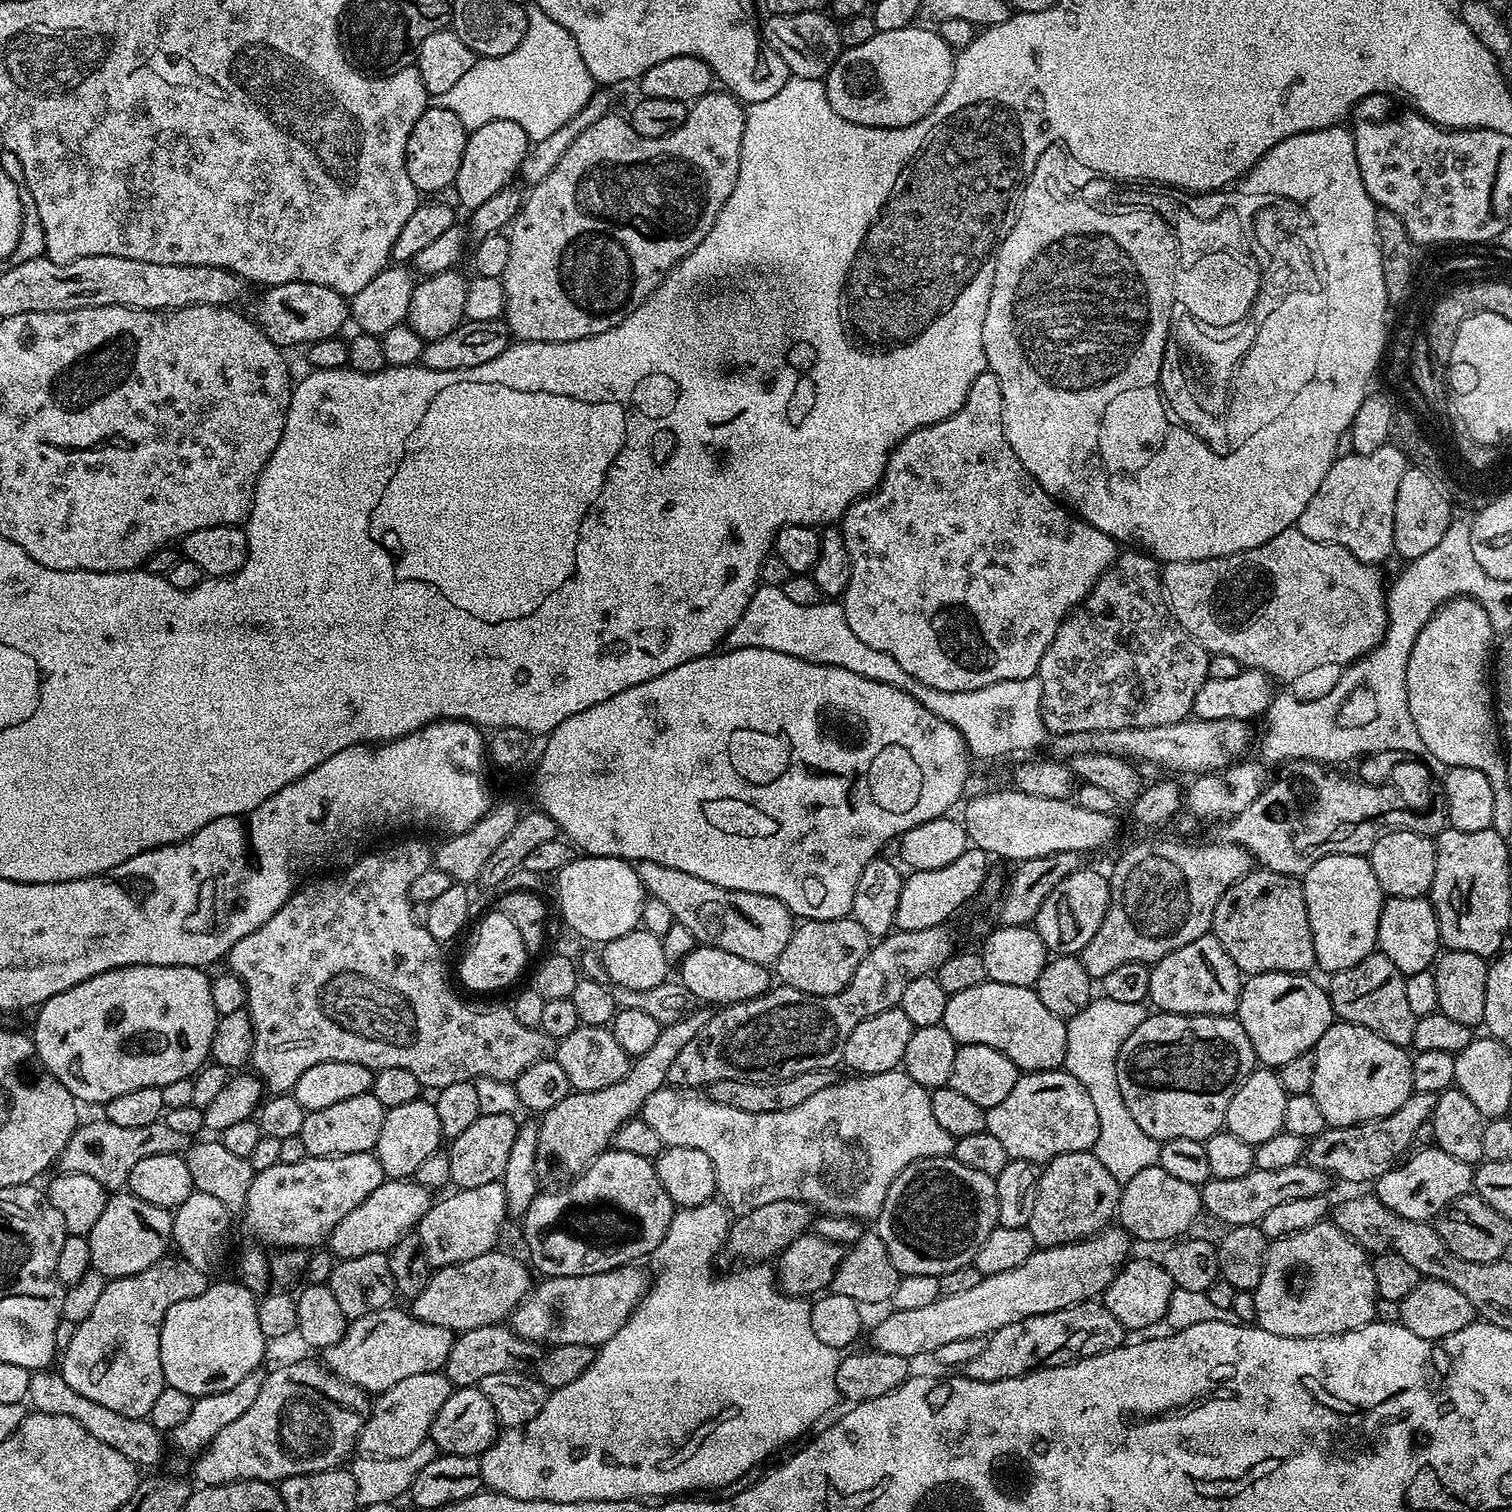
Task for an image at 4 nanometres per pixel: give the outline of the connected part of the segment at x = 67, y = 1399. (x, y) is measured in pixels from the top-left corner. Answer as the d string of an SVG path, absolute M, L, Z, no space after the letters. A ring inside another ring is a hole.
M33 1371L28 1400L35 1411L62 1414L66 1418L74 1418L78 1422L78 1426L82 1426L82 1430L94 1434L94 1438L98 1438L98 1442L106 1442L106 1446L118 1450L118 1454L130 1458L130 1462L134 1462L137 1466L156 1464L164 1456L165 1433L159 1432L147 1418L126 1418L126 1414L117 1414L107 1406L100 1405L99 1402L90 1402L90 1398L82 1398L82 1394L78 1394L78 1390L72 1389L66 1383L66 1378L62 1378L59 1371Z

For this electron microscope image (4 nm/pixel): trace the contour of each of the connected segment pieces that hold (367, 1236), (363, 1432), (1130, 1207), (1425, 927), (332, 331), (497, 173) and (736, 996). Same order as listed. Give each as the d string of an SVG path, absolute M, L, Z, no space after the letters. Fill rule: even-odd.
M385 1178L378 1190L370 1194L370 1198L358 1202L358 1206L354 1206L354 1210L350 1210L350 1214L338 1222L326 1241L327 1247L337 1261L362 1258L362 1254L371 1252L387 1253L388 1249L393 1248L403 1236L409 1235L419 1225L430 1203L428 1196L429 1189L417 1184L415 1179Z
M443 1371L413 1374L410 1378L390 1386L390 1390L375 1397L376 1405L372 1413L367 1413L363 1426L360 1427L358 1448L365 1457L378 1459L402 1458L403 1455L417 1449L418 1444L429 1439L432 1423L442 1410L442 1402L450 1398L454 1385L448 1381Z
M1158 1166L1134 1174L1134 1178L1127 1180L1120 1190L1118 1224L1133 1241L1175 1241L1187 1233L1184 1231L1195 1222L1196 1215L1201 1215L1201 1212L1200 1188L1190 1182L1181 1182Z
M1418 898L1385 899L1382 914L1378 918L1378 934L1376 935L1378 950L1405 976L1427 972L1435 965L1438 953L1441 951L1438 918L1432 908L1431 899ZM1437 951L1437 952L1436 952Z
M286 282L263 289L250 311L251 319L264 329L266 338L282 350L289 350L295 344L307 346L343 333L344 323L350 320L350 304L346 297L330 286L318 286L314 282Z
M495 120L486 122L486 126L478 126L468 132L468 141L462 154L462 166L458 166L454 193L460 199L465 210L482 206L498 190L509 187L512 179L517 179L522 162L530 150L530 141L526 130L518 126L518 122Z
M697 946L680 961L678 980L696 996L697 1001L708 1006L727 1006L743 1000L753 1000L769 991L774 984L774 976L765 965L750 962L750 958L738 958L730 950L715 946Z

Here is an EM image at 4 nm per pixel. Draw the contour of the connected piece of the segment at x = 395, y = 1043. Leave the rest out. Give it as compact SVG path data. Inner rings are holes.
M404 840L401 844L392 844L389 848L380 848L377 852L368 852L361 855L359 858L351 861L348 867L337 871L335 874L328 874L325 880L316 880L313 884L308 884L304 889L293 891L292 897L282 906L282 910L278 910L278 914L274 914L274 918L270 918L266 922L262 922L262 926L258 926L258 930L254 930L250 934L246 934L246 938L242 938L238 942L234 942L234 946L229 950L226 957L227 967L238 977L238 979L244 983L248 988L248 1002L246 1005L246 1011L250 1019L252 1019L252 1029L254 1030L254 1042L252 1043L252 1059L250 1061L250 1068L255 1075L259 1076L264 1081L264 1087L269 1093L272 1094L288 1094L293 1091L298 1082L298 1078L302 1078L302 1074L306 1074L306 1070L310 1070L310 1066L318 1066L318 1062L358 1062L362 1066L373 1070L379 1070L381 1068L405 1068L410 1070L410 1074L414 1074L414 1078L418 1078L418 1082L425 1089L432 1088L431 1090L439 1090L450 1086L450 1082L462 1082L463 1080L471 1080L473 1082L479 1081L479 1076L484 1080L508 1080L504 1082L515 1082L522 1070L526 1070L534 1062L551 1057L554 1052L554 1041L552 1037L547 1036L545 1032L541 1032L539 1028L527 1028L522 1026L522 1022L518 1022L518 1018L514 1018L511 1007L505 1006L504 1008L500 1004L467 1004L462 997L456 996L454 989L448 985L448 976L444 973L444 956L442 953L441 945L437 944L436 939L424 929L423 923L418 919L412 911L414 911L414 905L410 897L408 897L408 891L413 882L421 874L426 874L426 870L433 867L434 864L434 852L430 847L427 848L420 840Z

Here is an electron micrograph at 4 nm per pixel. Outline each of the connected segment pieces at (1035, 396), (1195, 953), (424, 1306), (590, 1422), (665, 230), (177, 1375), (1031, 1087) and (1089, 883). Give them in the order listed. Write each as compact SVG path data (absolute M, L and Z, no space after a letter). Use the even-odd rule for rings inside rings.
M1333 126L1294 134L1282 142L1275 144L1243 177L1242 184L1246 190L1246 204L1248 198L1256 198L1256 210L1252 212L1252 218L1246 218L1246 224L1234 224L1236 210L1228 204L1228 190L1218 192L1215 200L1214 192L1201 192L1204 199L1204 208L1208 208L1209 216L1202 216L1200 210L1192 208L1188 212L1202 220L1204 229L1198 230L1198 222L1192 222L1192 218L1184 220L1168 220L1163 223L1155 216L1099 216L1098 210L1091 203L1083 204L1072 197L1072 184L1068 181L1068 172L1064 169L1066 152L1063 147L1053 146L1042 150L1038 162L1034 162L1034 170L1024 181L1024 188L1020 192L1020 209L1016 211L1016 221L1006 234L1006 238L1000 241L1000 248L996 252L996 265L994 266L994 282L990 290L990 302L988 303L988 322L986 331L982 334L982 346L988 363L987 371L993 372L1002 386L1002 426L1006 434L1006 442L1010 442L1010 450L1018 454L1018 462L1026 466L1028 473L1037 480L1054 499L1059 500L1065 508L1071 510L1081 520L1085 520L1090 526L1102 530L1102 534L1112 537L1117 542L1129 540L1129 545L1139 546L1143 551L1156 557L1157 561L1170 560L1205 560L1215 556L1229 556L1235 552L1245 552L1254 546L1262 546L1270 542L1282 530L1293 527L1296 519L1306 510L1306 502L1314 498L1318 486L1322 486L1322 478L1326 478L1326 470L1332 465L1335 446L1344 432L1349 431L1354 422L1354 414L1358 414L1358 406L1362 406L1364 397L1369 395L1368 383L1376 372L1376 367L1385 359L1384 343L1388 340L1388 307L1390 301L1386 294L1386 278L1382 278L1382 254L1378 246L1378 230L1376 229L1375 202L1366 194L1366 186L1362 182L1362 170L1358 166L1358 154L1354 146L1354 138L1351 131L1344 126ZM1316 227L1320 228L1320 237L1324 256L1327 257L1327 266L1318 266L1316 256L1310 248L1310 234L1314 234ZM1176 228L1180 234L1184 234L1185 242L1178 244L1175 240ZM1183 248L1199 248L1197 254L1182 252ZM1180 274L1187 276L1204 275L1214 278L1216 290L1222 286L1226 292L1232 292L1238 288L1240 282L1244 282L1244 306L1250 306L1244 312L1244 318L1248 312L1253 312L1255 306L1250 302L1250 290L1248 290L1248 274L1254 276L1258 282L1266 286L1266 298L1272 300L1272 304L1288 300L1290 292L1299 293L1307 290L1318 290L1324 280L1328 280L1328 316L1290 316L1290 326L1286 328L1282 324L1282 334L1286 334L1286 346L1288 346L1288 362L1294 358L1304 358L1316 366L1314 378L1302 388L1302 394L1294 396L1294 408L1288 408L1284 412L1284 406L1280 406L1280 412L1268 410L1270 418L1260 430L1260 402L1266 402L1270 396L1270 390L1256 390L1256 392L1232 392L1232 370L1228 368L1228 354L1224 354L1224 424L1228 424L1230 438L1228 452L1232 456L1212 456L1204 444L1200 444L1200 436L1208 436L1208 432L1220 432L1216 428L1216 420L1220 416L1212 416L1216 412L1216 357L1220 351L1211 343L1206 343L1202 348L1192 348L1184 336L1188 330L1188 320L1182 320L1182 310L1176 308L1178 294L1182 294L1180 288Z
M1214 935L1203 936L1170 954L1166 954L1160 960L1151 965L1150 990L1148 1000L1156 1003L1155 1006L1162 1012L1177 1012L1187 1016L1231 1016L1235 1013L1240 1001L1242 987L1242 973L1236 964L1226 954L1222 942Z
M500 1251L478 1254L478 1258L470 1258L470 1262L458 1262L435 1269L428 1277L426 1290L411 1297L412 1315L454 1334L507 1321L511 1312L529 1295L534 1279L529 1265L523 1259L520 1261L518 1257Z
M709 1202L702 1206L694 1206L693 1208L679 1209L673 1215L670 1226L666 1230L666 1238L662 1238L662 1242L656 1248L654 1253L654 1261L656 1260L657 1276L651 1281L650 1287L646 1295L640 1300L640 1305L632 1311L630 1318L616 1334L605 1344L599 1345L598 1351L595 1353L593 1362L586 1370L586 1374L582 1374L582 1378L574 1378L574 1382L570 1382L570 1386L562 1386L555 1390L549 1391L546 1406L542 1406L542 1410L538 1410L538 1414L534 1418L530 1418L530 1422L526 1422L520 1428L509 1428L501 1431L497 1438L485 1452L481 1452L478 1459L480 1462L480 1473L484 1479L483 1487L493 1492L501 1492L510 1498L518 1498L519 1500L545 1500L546 1502L618 1502L619 1500L638 1500L643 1501L645 1498L676 1498L681 1494L700 1494L703 1488L724 1488L727 1484L732 1484L735 1480L740 1480L755 1464L760 1464L767 1458L771 1452L779 1450L783 1444L788 1444L791 1440L796 1440L803 1434L807 1428L812 1428L838 1401L838 1393L836 1390L836 1365L838 1363L837 1349L830 1346L822 1346L822 1342L818 1342L818 1338L814 1335L814 1330L810 1330L810 1310L811 1303L802 1296L787 1296L785 1292L780 1290L777 1275L768 1269L769 1265L764 1262L752 1262L747 1266L740 1266L737 1272L728 1272L725 1276L720 1276L715 1280L712 1277L712 1263L716 1260L716 1255L722 1252L728 1239L728 1229L730 1227L730 1212L723 1203Z
M727 90L707 92L701 100L695 101L688 109L686 122L678 130L666 134L662 138L642 138L623 115L609 114L598 118L594 126L582 130L578 138L562 154L558 166L550 170L550 174L539 177L532 188L532 193L523 197L520 212L513 218L506 229L510 242L510 255L506 261L506 270L500 282L506 290L506 306L503 321L508 325L509 333L517 341L533 340L534 342L570 342L578 338L586 338L594 334L602 334L622 318L626 318L632 309L642 306L646 298L659 286L668 271L681 260L706 234L710 234L710 226L714 226L714 218L718 218L718 210L726 206L726 198L730 198L730 190L734 190L734 182L738 182L738 166L742 150L742 134L744 133L745 105Z
M224 1280L221 1284L209 1283L205 1292L198 1298L186 1298L174 1306L166 1314L160 1331L160 1357L162 1358L162 1374L167 1387L182 1390L182 1394L191 1396L209 1396L222 1390L230 1390L237 1382L242 1382L246 1374L257 1371L264 1360L264 1344L266 1337L262 1334L262 1326L258 1326L257 1293L239 1282Z
M1026 1072L998 1106L987 1109L986 1130L998 1138L1009 1160L1029 1160L1043 1166L1062 1154L1093 1151L1098 1142L1098 1113L1086 1086L1069 1072Z
M1082 866L1074 874L1062 878L1062 882L1058 882L1054 890L1050 890L1050 898L1042 902L1034 921L1038 938L1042 938L1049 953L1056 956L1076 956L1090 942L1090 938L1098 934L1098 926L1102 926L1102 918L1106 918L1111 897L1109 877L1088 866Z

